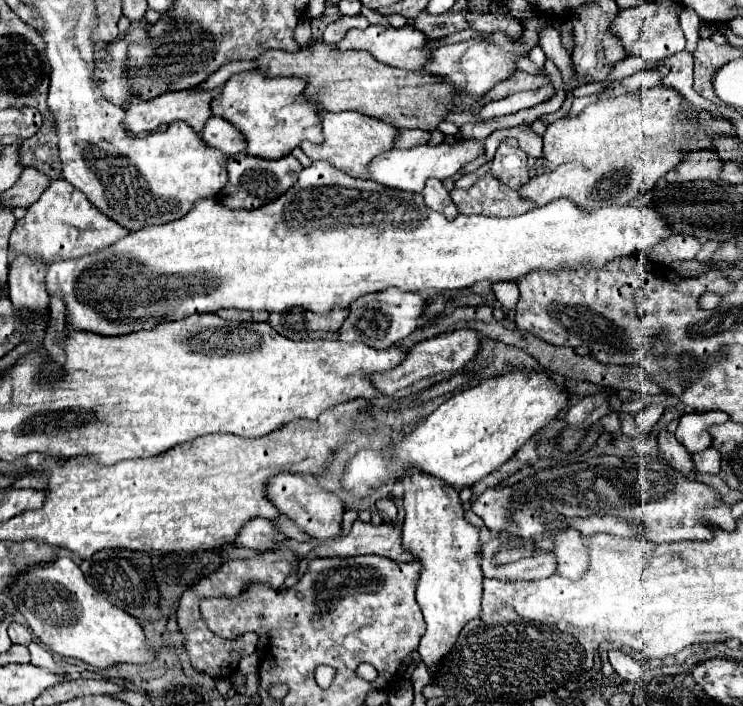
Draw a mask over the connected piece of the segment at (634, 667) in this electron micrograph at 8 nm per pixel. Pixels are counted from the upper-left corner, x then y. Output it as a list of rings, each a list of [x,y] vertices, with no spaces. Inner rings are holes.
[[[609,650],[609,662],[625,682],[637,682],[643,674],[641,664],[619,650]]]

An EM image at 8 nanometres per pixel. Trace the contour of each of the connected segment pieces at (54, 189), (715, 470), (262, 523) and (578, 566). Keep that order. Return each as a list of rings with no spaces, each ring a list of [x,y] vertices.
[[[59,178],[49,184],[49,188],[41,194],[41,198],[27,208],[25,218],[17,220],[11,232],[9,250],[13,256],[27,254],[33,262],[43,262],[51,266],[53,262],[79,258],[103,250],[129,234],[117,222],[111,222],[105,214],[101,214],[83,192],[75,190],[67,180]]]
[[[713,446],[703,450],[703,452],[695,452],[693,462],[695,462],[697,472],[701,472],[701,474],[719,474],[721,472],[721,468],[719,468],[721,458]]]
[[[251,518],[235,538],[235,546],[239,548],[253,548],[253,550],[271,550],[277,542],[273,542],[273,536],[279,534],[279,540],[285,536],[271,526],[265,518]]]
[[[559,530],[551,536],[553,554],[557,558],[557,572],[565,578],[581,578],[587,570],[587,552],[583,550],[583,538],[577,530]]]

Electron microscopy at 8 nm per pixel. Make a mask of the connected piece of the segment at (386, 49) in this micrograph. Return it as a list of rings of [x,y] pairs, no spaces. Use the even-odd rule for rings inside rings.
[[[409,24],[399,30],[383,28],[383,26],[369,26],[365,30],[359,30],[359,28],[347,30],[343,40],[337,42],[335,48],[337,50],[365,50],[381,64],[395,66],[395,68],[407,68],[407,70],[419,70],[423,66],[423,62],[427,62],[427,56],[429,56],[429,52],[423,50],[423,46],[427,42],[429,42],[429,38],[423,38],[423,34],[419,34],[417,30],[411,30]]]

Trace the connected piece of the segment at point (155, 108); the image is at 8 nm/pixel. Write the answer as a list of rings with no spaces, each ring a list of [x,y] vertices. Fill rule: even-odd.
[[[181,90],[181,92],[167,92],[167,94],[161,94],[161,96],[155,96],[151,100],[139,100],[131,106],[125,108],[125,120],[123,120],[123,128],[125,130],[131,130],[135,134],[143,132],[143,130],[157,130],[159,126],[169,126],[173,122],[185,122],[189,124],[195,132],[201,132],[203,126],[205,126],[205,120],[211,114],[211,98],[217,94],[217,90],[213,92],[191,92],[191,90]]]

